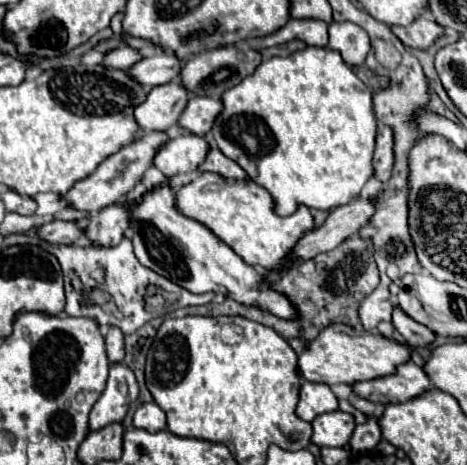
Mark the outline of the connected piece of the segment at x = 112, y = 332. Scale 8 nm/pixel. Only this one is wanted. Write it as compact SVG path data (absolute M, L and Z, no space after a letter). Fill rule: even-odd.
M108 328L106 332L106 356L110 362L122 362L124 358L124 336L118 328Z

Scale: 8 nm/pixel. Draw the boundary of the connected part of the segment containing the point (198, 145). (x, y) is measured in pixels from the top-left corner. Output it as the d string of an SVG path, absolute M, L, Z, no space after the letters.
M174 126L168 132L168 142L158 148L152 162L166 178L172 178L178 174L194 172L206 158L206 152L208 144L204 138Z

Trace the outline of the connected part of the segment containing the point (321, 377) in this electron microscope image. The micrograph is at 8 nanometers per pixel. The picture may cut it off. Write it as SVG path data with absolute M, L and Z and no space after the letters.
M346 324L326 326L312 342L306 344L306 350L298 356L298 374L308 382L332 384L354 384L358 380L372 380L386 374L392 374L398 364L408 362L410 350L400 346L382 334L356 332Z

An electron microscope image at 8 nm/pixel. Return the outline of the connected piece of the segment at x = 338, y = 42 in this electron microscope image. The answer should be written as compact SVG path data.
M332 22L328 26L328 48L338 50L346 64L360 66L366 60L366 54L370 50L370 40L366 30L352 22Z

